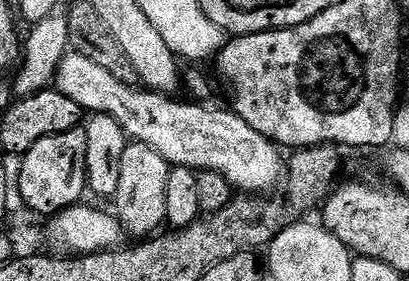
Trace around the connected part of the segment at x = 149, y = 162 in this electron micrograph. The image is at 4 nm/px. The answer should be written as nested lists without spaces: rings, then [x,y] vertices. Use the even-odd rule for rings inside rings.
[[[136,142],[126,143],[125,149],[123,150],[123,167],[119,173],[119,190],[115,197],[115,203],[117,203],[115,217],[128,235],[130,232],[131,235],[137,236],[133,238],[152,237],[154,233],[160,229],[157,227],[159,227],[160,224],[162,226],[166,223],[167,182],[170,169],[171,165],[165,161],[163,154],[155,154],[155,150],[151,150],[151,146]]]

